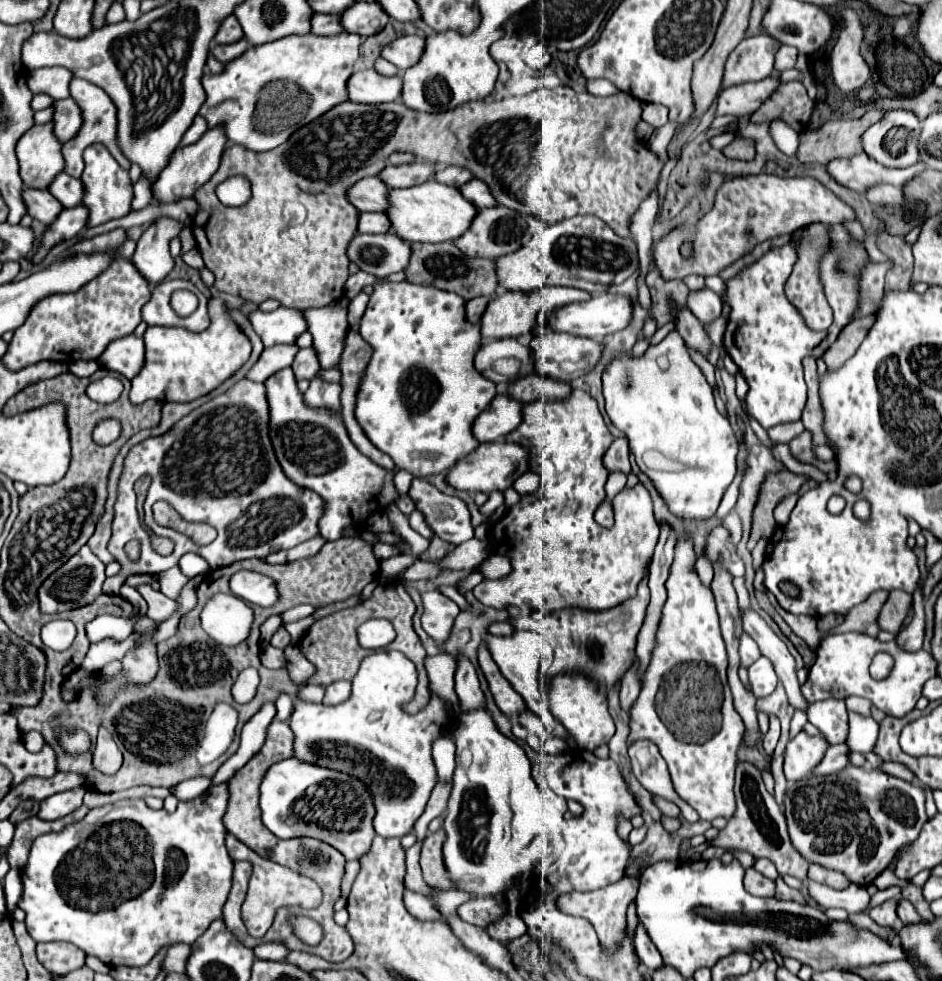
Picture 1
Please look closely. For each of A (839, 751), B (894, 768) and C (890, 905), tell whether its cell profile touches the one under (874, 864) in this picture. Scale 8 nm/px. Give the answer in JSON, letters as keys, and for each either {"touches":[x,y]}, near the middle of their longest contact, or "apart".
{"A":{"touches":[830,773]},"B":{"touches":[896,776]},"C":"apart"}

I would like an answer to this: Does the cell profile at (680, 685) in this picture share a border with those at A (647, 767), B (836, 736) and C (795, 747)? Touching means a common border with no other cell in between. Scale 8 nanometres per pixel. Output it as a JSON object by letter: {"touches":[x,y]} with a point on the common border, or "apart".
{"A":{"touches":[669,774]},"B":"apart","C":"apart"}

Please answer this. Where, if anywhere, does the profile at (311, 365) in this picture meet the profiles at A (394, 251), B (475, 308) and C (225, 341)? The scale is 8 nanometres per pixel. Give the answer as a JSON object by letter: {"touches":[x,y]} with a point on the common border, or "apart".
{"A":"apart","B":"apart","C":"apart"}

